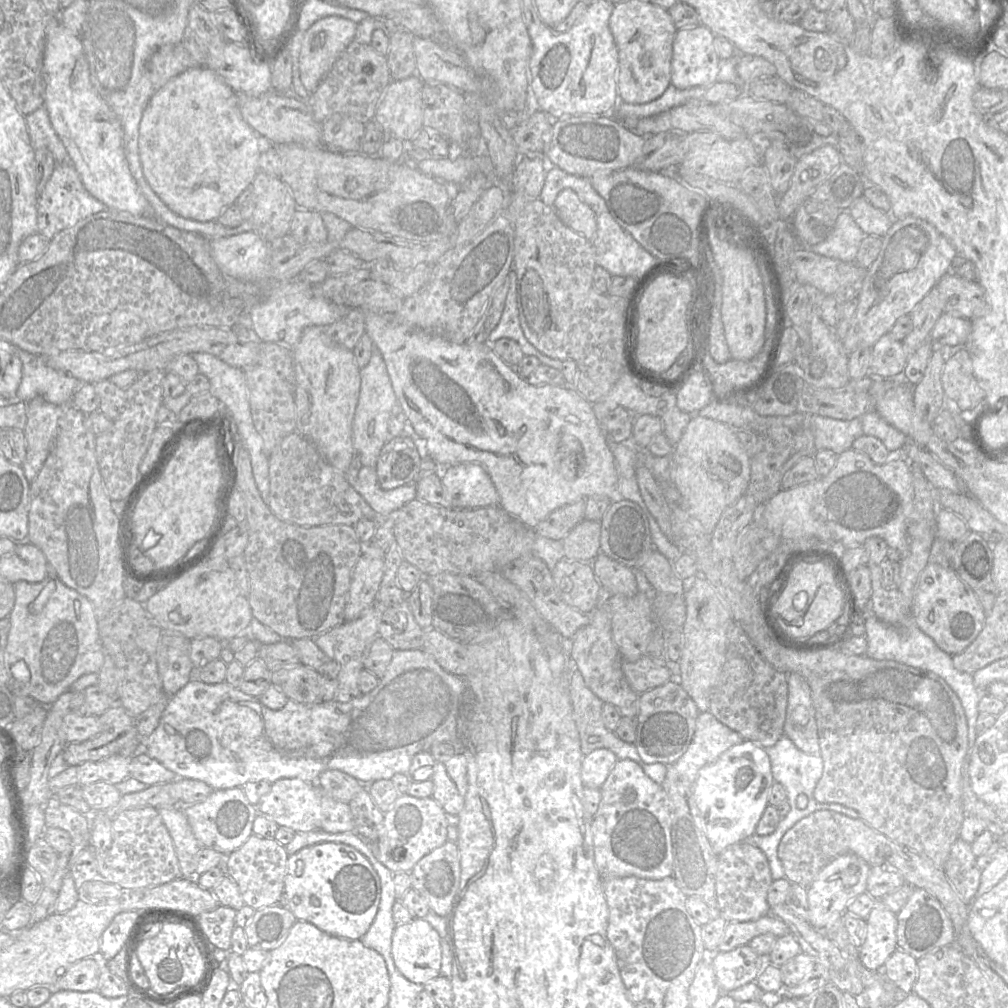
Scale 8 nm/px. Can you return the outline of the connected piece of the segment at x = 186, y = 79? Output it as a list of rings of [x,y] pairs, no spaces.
[[[195,66],[191,69],[188,69],[184,71],[183,73],[177,75],[176,77],[172,78],[163,88],[156,90],[155,94],[151,97],[149,100],[139,125],[139,137],[138,137],[138,149],[139,149],[139,157],[143,169],[143,174],[149,183],[151,189],[157,194],[157,196],[176,214],[191,219],[195,221],[201,221],[201,222],[207,222],[207,221],[217,221],[218,217],[221,215],[221,213],[232,204],[235,204],[237,198],[239,195],[248,188],[257,172],[260,170],[259,167],[259,157],[263,149],[263,140],[262,138],[247,124],[247,122],[242,117],[240,108],[239,108],[239,95],[237,92],[235,92],[215,71],[203,67],[203,66]]]

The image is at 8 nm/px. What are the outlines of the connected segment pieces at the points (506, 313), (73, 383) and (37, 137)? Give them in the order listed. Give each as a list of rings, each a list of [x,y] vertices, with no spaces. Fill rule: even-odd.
[[[512,271],[506,281],[509,280],[509,277],[510,289],[505,301],[505,306],[497,326],[488,335],[487,343],[492,344],[502,338],[515,340],[521,346],[525,356],[536,357],[544,365],[561,370],[564,364],[562,360],[551,358],[541,353],[526,339],[518,319],[515,275]]]
[[[17,349],[22,362],[22,380],[15,393],[16,399],[27,402],[37,396],[45,401],[65,407],[81,383],[74,377],[47,364],[45,357]]]
[[[45,108],[28,114],[25,120],[39,171],[39,157],[53,156],[57,162],[69,162],[67,151],[53,129]]]

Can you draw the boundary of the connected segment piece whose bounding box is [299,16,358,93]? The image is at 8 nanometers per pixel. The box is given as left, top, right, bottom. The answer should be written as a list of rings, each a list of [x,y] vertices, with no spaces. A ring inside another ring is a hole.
[[[328,16],[305,31],[299,54],[299,72],[301,82],[309,93],[317,89],[340,54],[354,41],[357,24],[343,17]]]

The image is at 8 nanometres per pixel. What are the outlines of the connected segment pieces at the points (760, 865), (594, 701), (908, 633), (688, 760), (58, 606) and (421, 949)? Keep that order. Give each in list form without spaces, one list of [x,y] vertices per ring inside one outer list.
[[[747,843],[728,846],[717,855],[716,903],[718,916],[727,922],[754,921],[767,916],[768,892],[774,882],[766,854]]]
[[[567,657],[566,659],[566,671],[571,674],[570,677],[570,698],[573,708],[573,716],[576,723],[577,730],[580,735],[581,749],[584,755],[587,755],[597,749],[607,749],[615,754],[618,760],[632,760],[638,764],[643,763],[641,760],[636,747],[632,743],[625,742],[621,740],[613,731],[606,728],[602,720],[602,709],[604,702],[599,699],[586,685],[581,674],[574,668],[573,661]]]
[[[867,615],[865,619],[864,637],[867,640],[867,650],[865,655],[859,656],[867,656],[868,658],[875,660],[896,661],[914,668],[933,672],[944,679],[961,701],[968,722],[969,736],[974,742],[976,736],[979,734],[979,732],[976,730],[976,722],[980,713],[978,703],[984,695],[984,691],[976,687],[973,679],[973,674],[957,670],[953,665],[952,655],[940,649],[935,641],[930,636],[921,631],[913,621],[909,624],[901,626],[892,626],[881,622],[874,615]]]
[[[710,712],[699,713],[693,739],[673,767],[692,784],[704,766],[715,761],[727,749],[744,740],[737,732],[718,721]]]
[[[58,578],[37,583],[12,583],[15,602],[8,616],[10,629],[4,659],[19,682],[16,695],[30,696],[50,706],[81,676],[98,673],[105,660],[99,623],[91,602]]]
[[[423,918],[396,925],[391,942],[391,955],[397,970],[409,981],[424,985],[440,976],[442,950],[439,933]]]

